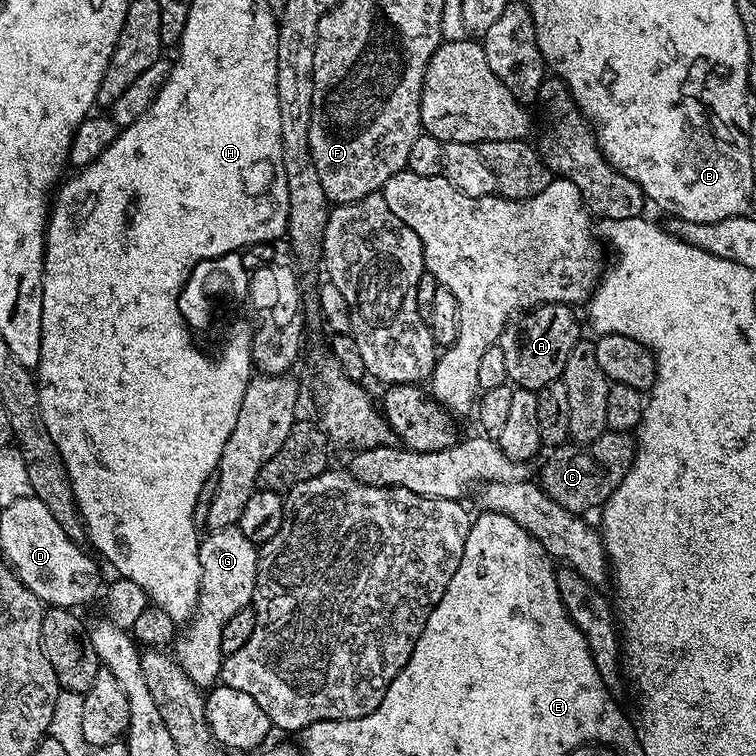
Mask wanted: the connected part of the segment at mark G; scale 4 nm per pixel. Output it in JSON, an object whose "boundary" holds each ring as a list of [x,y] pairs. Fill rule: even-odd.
{"boundary":[[[240,527],[223,528],[217,532],[208,532],[200,541],[200,593],[196,599],[194,615],[187,621],[183,629],[183,636],[192,636],[196,640],[196,634],[204,636],[208,628],[212,628],[219,635],[221,628],[226,624],[230,617],[233,617],[238,610],[249,607],[252,602],[252,595],[256,589],[256,558],[258,555],[257,545],[242,534]]]}

